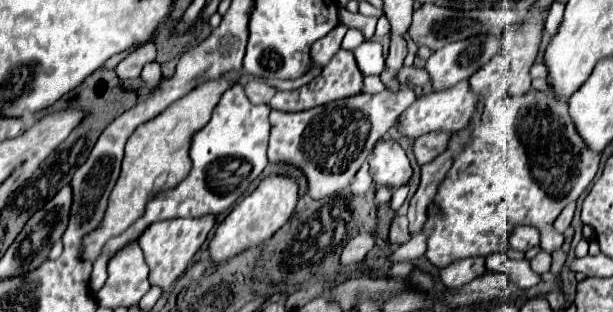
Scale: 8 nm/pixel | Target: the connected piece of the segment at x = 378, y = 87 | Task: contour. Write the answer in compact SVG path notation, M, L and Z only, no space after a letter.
M364 76L364 92L376 94L376 92L382 92L382 90L384 90L384 84L378 76Z

